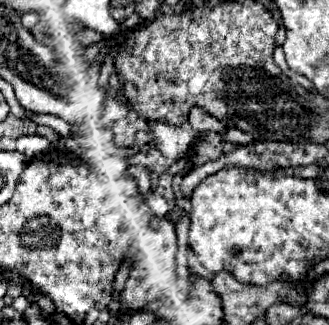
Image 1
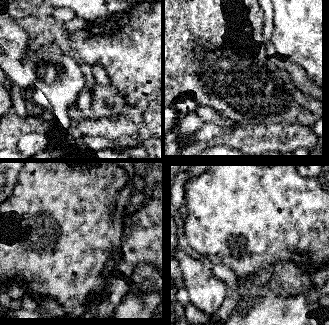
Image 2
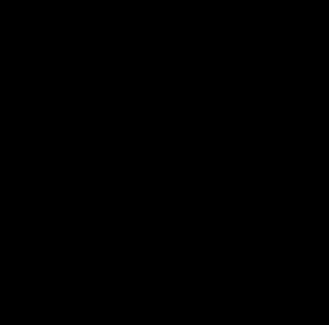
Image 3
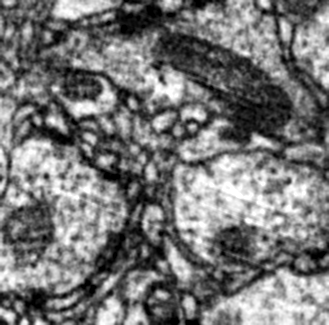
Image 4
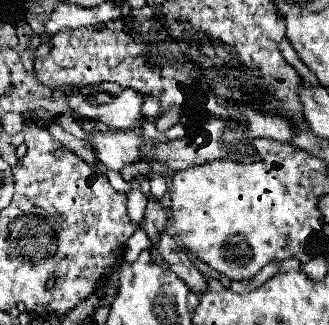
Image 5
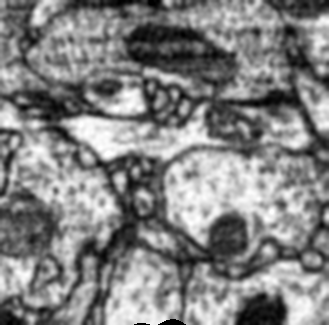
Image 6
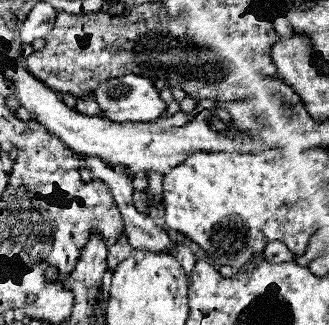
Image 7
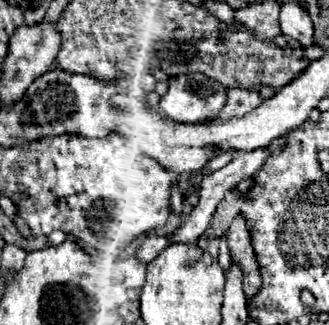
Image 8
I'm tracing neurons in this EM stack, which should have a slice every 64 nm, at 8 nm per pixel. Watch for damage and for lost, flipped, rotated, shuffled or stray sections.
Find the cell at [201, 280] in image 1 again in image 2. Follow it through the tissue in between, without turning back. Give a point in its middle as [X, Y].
[208, 294]

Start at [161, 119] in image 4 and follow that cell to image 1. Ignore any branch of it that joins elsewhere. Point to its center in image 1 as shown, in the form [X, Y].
[175, 141]

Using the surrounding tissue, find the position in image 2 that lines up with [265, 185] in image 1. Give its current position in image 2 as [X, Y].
[266, 182]

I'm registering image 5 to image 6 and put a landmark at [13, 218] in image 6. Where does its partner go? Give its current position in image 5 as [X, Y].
[19, 228]

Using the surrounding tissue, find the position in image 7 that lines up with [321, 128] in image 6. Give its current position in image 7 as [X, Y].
[317, 122]

